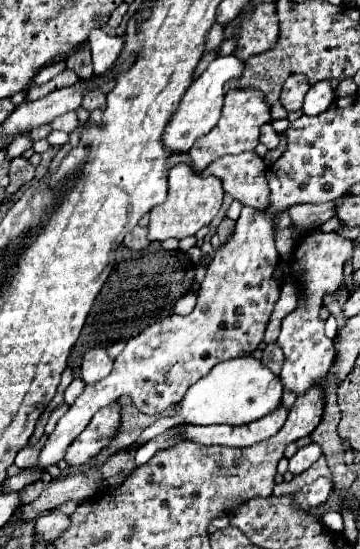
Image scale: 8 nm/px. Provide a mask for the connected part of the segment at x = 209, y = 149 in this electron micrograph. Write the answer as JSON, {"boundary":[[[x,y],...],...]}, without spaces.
{"boundary":[[[229,90],[225,94],[223,112],[215,128],[207,132],[203,138],[199,138],[187,152],[193,170],[203,172],[213,160],[225,154],[241,154],[245,150],[255,150],[255,146],[259,144],[259,128],[263,122],[271,122],[271,116],[269,116],[269,104],[263,102],[263,94],[259,90]]]}

